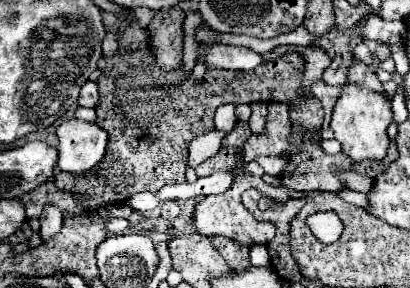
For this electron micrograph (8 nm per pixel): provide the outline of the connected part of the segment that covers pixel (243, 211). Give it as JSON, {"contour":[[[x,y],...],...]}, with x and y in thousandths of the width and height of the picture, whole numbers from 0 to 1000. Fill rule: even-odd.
{"contour":[[[578,604],[559,660],[529,681],[500,681],[480,701],[471,729],[471,792],[485,813],[500,819],[549,819],[563,833],[578,833],[588,847],[617,854],[617,847],[656,847],[671,826],[666,771],[632,771],[588,701],[588,674],[612,653],[629,656],[634,611]]]}

